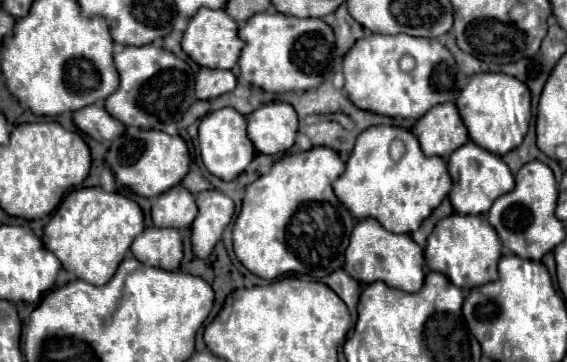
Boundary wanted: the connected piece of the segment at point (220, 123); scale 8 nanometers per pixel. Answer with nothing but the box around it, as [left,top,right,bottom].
[198,108,256,180]

